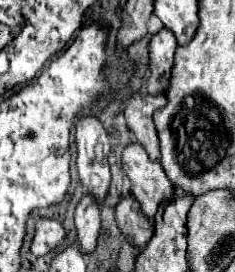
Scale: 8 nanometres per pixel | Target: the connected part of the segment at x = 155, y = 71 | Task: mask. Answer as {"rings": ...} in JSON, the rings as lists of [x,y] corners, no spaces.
{"rings":[[[162,27],[156,35],[152,35],[148,43],[148,57],[150,57],[150,75],[146,89],[150,93],[154,91],[166,91],[168,89],[168,75],[172,69],[172,59],[178,43],[172,31]]]}

